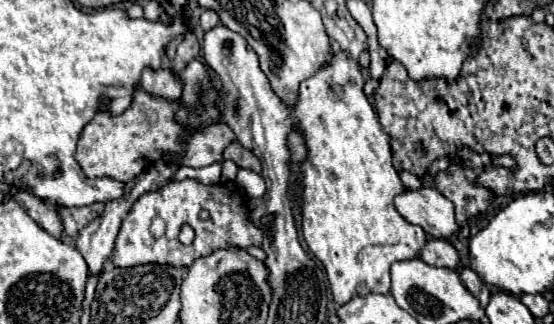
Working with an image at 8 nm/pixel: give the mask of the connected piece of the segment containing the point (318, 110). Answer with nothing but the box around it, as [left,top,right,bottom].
[292,50,428,304]

